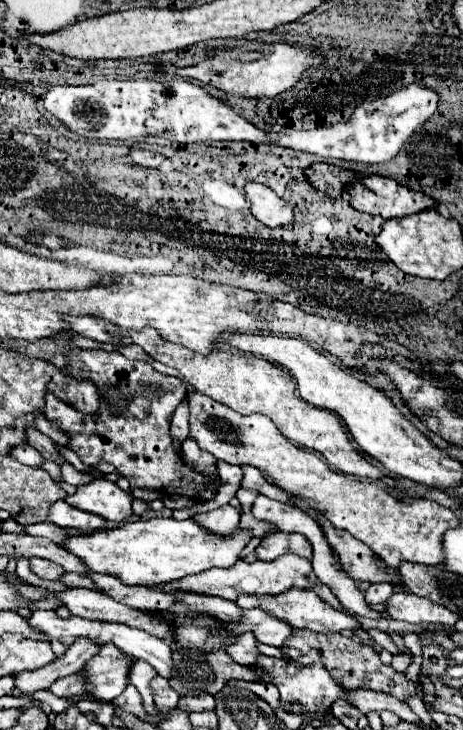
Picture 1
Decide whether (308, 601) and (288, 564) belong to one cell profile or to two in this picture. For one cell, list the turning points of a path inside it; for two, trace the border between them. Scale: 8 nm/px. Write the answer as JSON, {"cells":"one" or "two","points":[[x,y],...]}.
{"cells":"two","points":[[236,602],[238,596],[280,595],[281,593],[287,593],[292,588],[297,588],[313,590],[325,603],[332,605],[334,608],[340,608]]}

